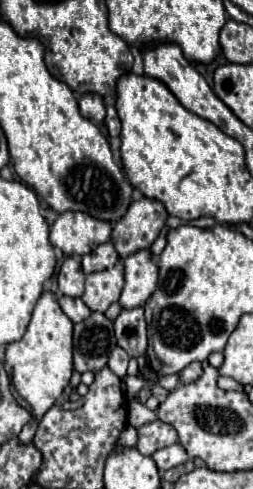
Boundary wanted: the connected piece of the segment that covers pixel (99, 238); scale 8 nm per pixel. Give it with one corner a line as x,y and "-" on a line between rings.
63,212
49,230
49,242
65,256
83,256
111,240
111,224
83,212

